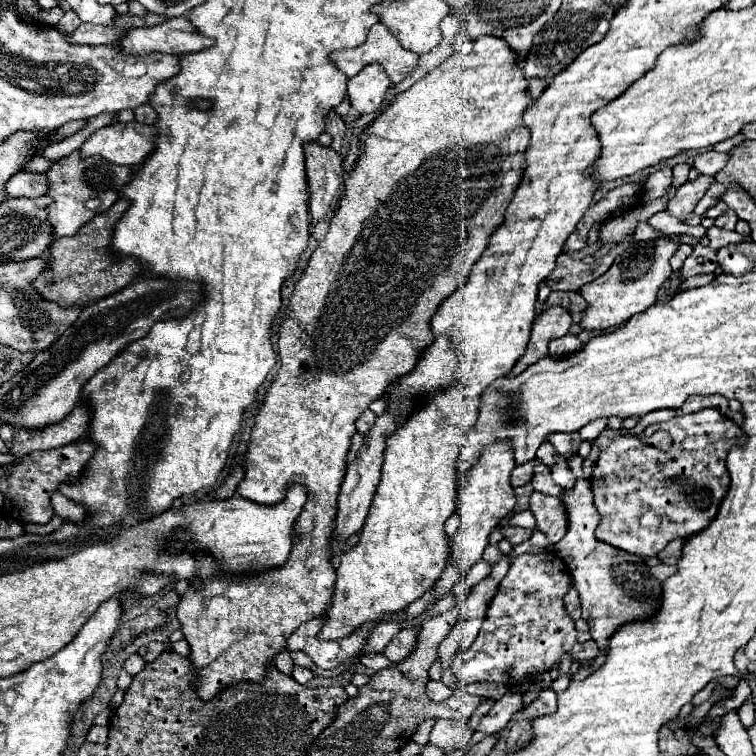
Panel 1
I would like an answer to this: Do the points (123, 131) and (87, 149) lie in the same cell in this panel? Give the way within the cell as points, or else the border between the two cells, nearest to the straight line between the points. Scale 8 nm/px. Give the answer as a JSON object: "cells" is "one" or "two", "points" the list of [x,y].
{"cells":"one","points":[[103,133]]}

